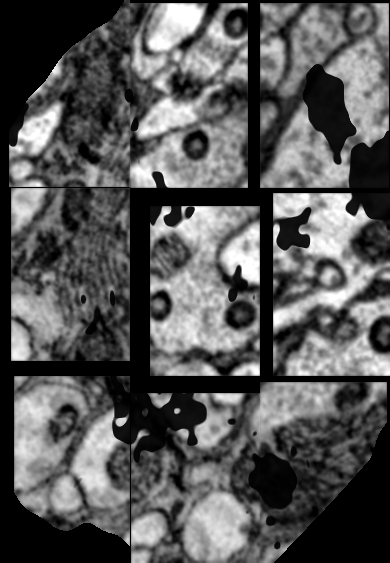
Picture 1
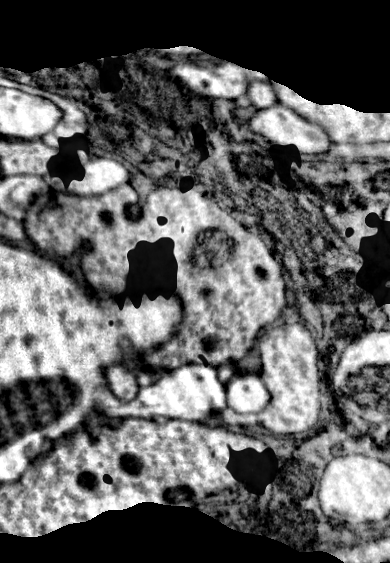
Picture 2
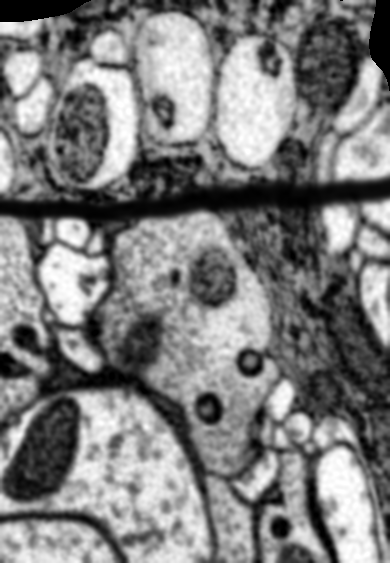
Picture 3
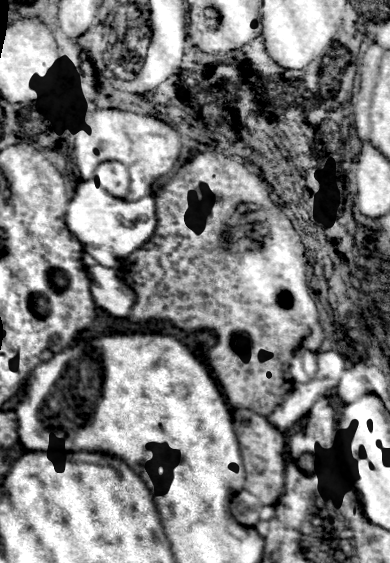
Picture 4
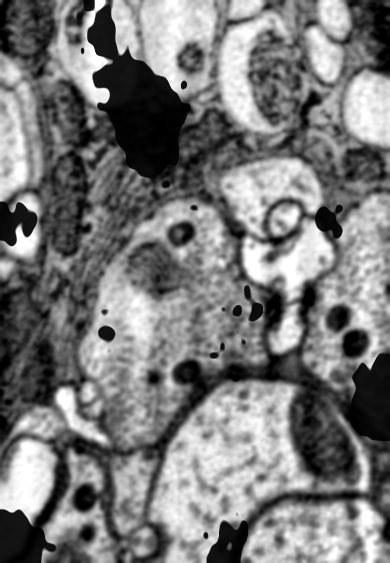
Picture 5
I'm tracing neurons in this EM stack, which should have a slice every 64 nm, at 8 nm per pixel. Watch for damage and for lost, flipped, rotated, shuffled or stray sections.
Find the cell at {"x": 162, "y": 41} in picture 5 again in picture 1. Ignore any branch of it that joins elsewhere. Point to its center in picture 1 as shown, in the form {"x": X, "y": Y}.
{"x": 24, "y": 443}

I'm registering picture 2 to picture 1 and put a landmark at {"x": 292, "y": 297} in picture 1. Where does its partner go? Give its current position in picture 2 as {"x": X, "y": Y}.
{"x": 167, "y": 382}

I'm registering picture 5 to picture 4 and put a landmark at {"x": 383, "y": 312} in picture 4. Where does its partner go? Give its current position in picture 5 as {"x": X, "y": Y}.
{"x": 12, "y": 344}

